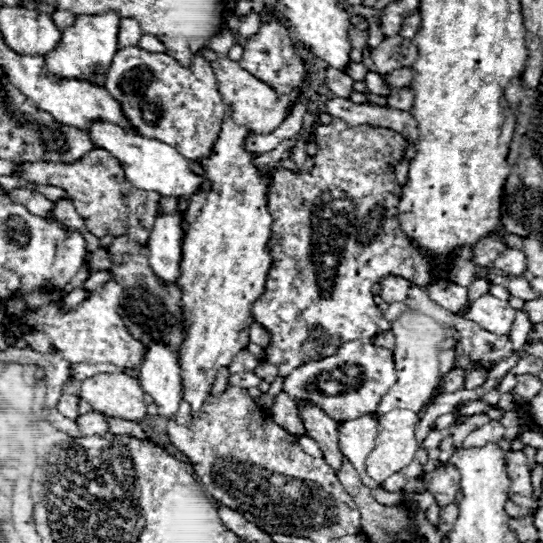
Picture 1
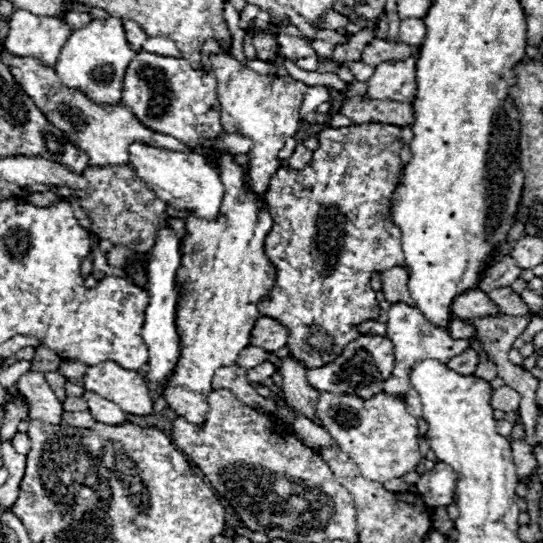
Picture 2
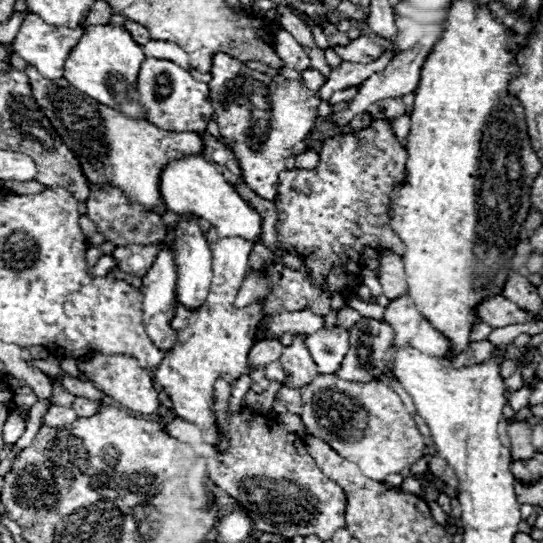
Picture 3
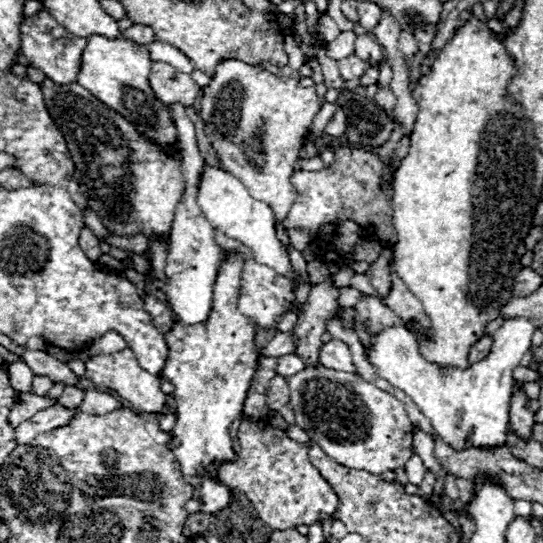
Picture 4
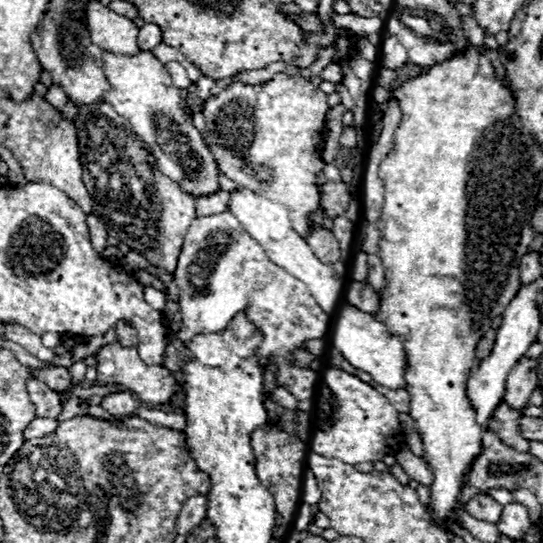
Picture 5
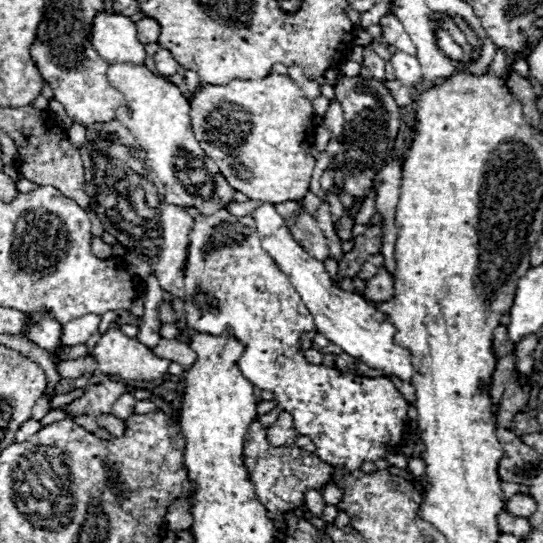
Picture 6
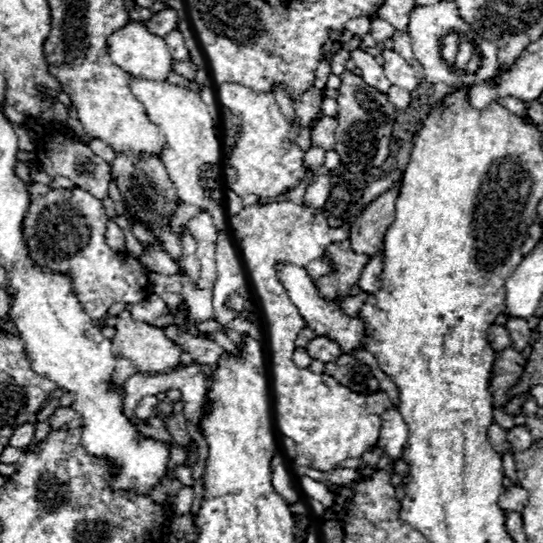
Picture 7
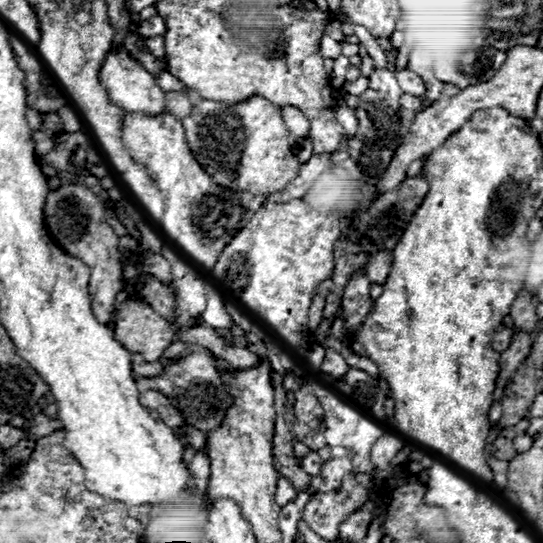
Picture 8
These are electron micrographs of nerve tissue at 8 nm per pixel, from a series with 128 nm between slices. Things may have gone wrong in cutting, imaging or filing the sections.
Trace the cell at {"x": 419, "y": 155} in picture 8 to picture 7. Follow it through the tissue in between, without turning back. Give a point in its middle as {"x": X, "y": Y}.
{"x": 541, "y": 64}

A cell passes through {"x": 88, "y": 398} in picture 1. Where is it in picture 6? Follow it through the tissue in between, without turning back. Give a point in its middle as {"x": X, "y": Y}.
{"x": 119, "y": 356}

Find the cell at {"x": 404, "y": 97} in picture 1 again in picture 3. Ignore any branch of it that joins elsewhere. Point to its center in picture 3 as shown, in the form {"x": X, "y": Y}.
{"x": 402, "y": 76}

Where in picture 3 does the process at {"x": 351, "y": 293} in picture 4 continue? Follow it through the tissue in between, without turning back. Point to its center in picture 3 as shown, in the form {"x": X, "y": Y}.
{"x": 368, "y": 310}

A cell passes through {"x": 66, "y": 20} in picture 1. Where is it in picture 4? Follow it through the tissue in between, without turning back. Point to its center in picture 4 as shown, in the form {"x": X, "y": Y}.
{"x": 113, "y": 7}

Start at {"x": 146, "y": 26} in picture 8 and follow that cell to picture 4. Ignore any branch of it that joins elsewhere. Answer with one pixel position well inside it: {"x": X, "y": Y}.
{"x": 142, "y": 35}

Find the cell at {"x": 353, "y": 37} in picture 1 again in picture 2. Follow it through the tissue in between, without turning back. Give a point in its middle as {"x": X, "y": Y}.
{"x": 334, "y": 21}

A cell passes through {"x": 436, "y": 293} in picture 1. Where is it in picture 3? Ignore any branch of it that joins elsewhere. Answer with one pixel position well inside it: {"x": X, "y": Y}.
{"x": 497, "y": 312}

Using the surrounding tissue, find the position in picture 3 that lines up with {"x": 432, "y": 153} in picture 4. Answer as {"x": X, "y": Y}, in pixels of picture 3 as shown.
{"x": 432, "y": 153}

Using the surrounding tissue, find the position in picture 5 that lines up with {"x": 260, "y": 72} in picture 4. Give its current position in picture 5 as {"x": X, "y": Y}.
{"x": 268, "y": 74}

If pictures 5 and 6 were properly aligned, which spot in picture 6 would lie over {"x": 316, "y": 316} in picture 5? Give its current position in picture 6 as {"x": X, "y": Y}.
{"x": 297, "y": 311}

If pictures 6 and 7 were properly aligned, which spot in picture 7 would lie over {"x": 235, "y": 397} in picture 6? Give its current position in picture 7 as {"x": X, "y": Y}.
{"x": 254, "y": 392}

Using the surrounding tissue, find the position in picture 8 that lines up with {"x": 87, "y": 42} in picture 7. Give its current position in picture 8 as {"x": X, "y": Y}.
{"x": 70, "y": 55}

